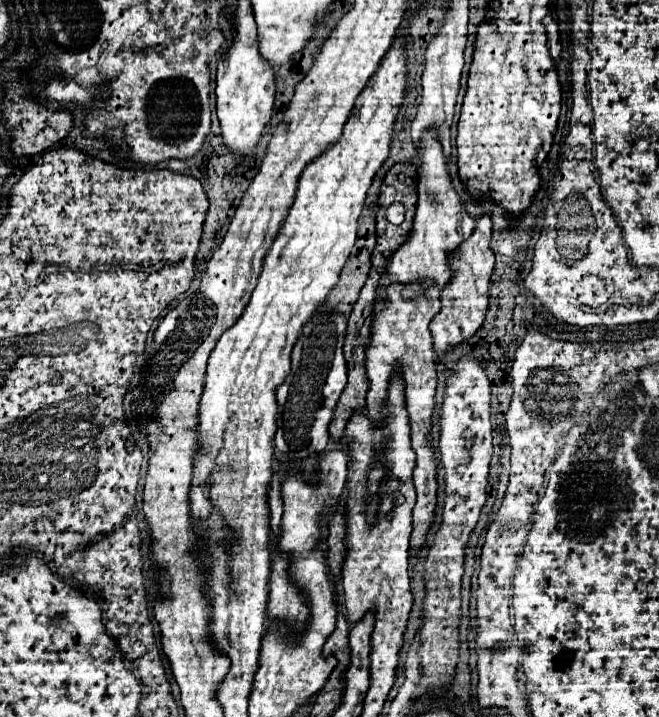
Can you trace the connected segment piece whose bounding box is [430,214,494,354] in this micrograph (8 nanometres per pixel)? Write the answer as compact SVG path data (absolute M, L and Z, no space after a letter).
M488 214L476 218L476 228L466 238L454 254L448 256L448 266L452 270L450 282L442 288L442 308L430 322L430 332L434 336L434 350L436 354L446 352L446 348L466 342L484 322L488 310L488 284L494 270L494 254L490 250L490 232L492 220Z

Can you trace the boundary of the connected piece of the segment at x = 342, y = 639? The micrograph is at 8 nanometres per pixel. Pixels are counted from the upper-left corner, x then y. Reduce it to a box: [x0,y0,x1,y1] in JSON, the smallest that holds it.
[326,614,348,646]

